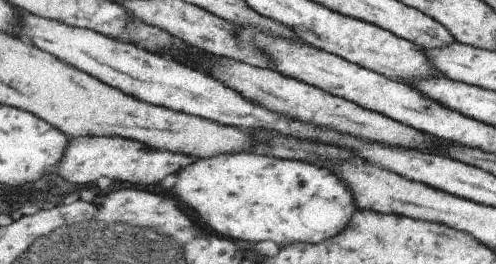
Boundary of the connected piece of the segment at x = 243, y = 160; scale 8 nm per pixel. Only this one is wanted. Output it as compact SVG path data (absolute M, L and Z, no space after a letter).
M231 153L215 157L199 159L193 165L183 167L176 176L172 176L169 183L173 196L183 207L191 209L203 225L215 229L221 237L229 237L235 241L275 241L277 245L289 243L319 243L329 237L341 233L347 223L351 221L355 209L353 191L335 175L331 169L321 167L315 162L290 160L256 153Z

